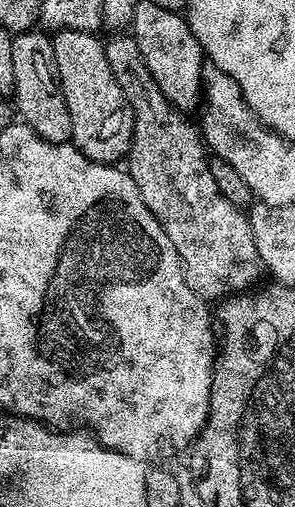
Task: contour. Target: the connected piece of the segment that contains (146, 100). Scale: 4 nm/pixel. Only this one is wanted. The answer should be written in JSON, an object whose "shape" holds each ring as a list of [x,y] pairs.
{"shape":[[[119,32],[111,39],[106,39],[105,56],[109,60],[109,68],[113,68],[113,76],[117,76],[117,84],[121,84],[121,92],[129,100],[135,113],[135,131],[131,141],[131,153],[125,159],[125,169],[130,174],[133,184],[137,184],[137,192],[145,200],[149,212],[161,224],[165,236],[173,240],[173,248],[177,248],[177,256],[183,261],[183,275],[193,288],[193,292],[204,300],[222,300],[236,294],[250,291],[256,285],[259,273],[265,267],[257,252],[257,244],[253,242],[251,219],[240,207],[235,206],[221,192],[217,192],[217,183],[213,181],[213,172],[209,161],[209,151],[201,137],[200,131],[187,123],[188,115],[178,108],[157,88],[157,80],[145,68],[145,56],[141,56],[141,48],[137,48],[137,40],[127,32]]]}

